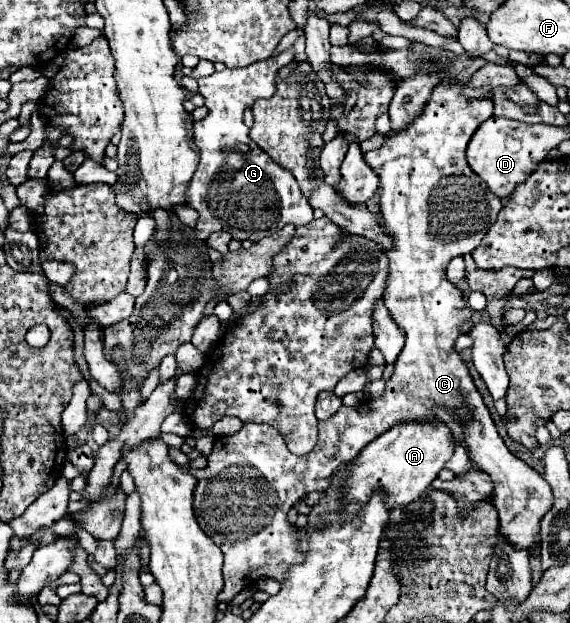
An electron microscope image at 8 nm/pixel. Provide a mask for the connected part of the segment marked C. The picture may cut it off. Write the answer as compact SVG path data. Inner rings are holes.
M436 86L430 102L424 112L402 132L396 132L392 138L384 140L384 146L374 152L366 152L364 160L380 178L380 210L384 220L384 230L394 238L394 248L386 252L390 260L390 274L386 282L384 304L390 310L392 318L406 332L406 344L402 354L396 360L394 374L386 382L386 388L380 398L364 400L364 406L348 408L342 406L330 420L320 422L320 434L316 448L306 456L296 456L286 450L284 438L276 428L268 424L244 424L238 434L218 436L214 440L212 454L208 456L208 466L202 470L192 470L188 466L182 472L196 476L198 484L194 488L194 514L212 542L224 552L224 588L218 594L218 602L232 602L232 598L244 588L252 586L256 580L270 576L278 582L284 582L288 568L304 562L304 554L296 552L296 530L288 526L286 514L294 502L304 498L308 492L324 492L338 472L340 466L352 462L358 452L370 444L380 434L388 432L392 426L404 422L434 422L436 408L446 410L462 428L462 446L468 452L470 462L474 462L482 472L486 472L494 482L492 504L500 516L500 534L516 548L532 552L540 544L540 518L552 508L554 496L550 484L528 464L518 460L500 438L486 404L482 402L480 392L476 390L466 362L454 348L454 342L460 334L468 334L474 326L472 308L468 306L460 288L448 282L444 270L454 256L470 254L484 238L488 228L496 222L496 216L502 208L500 198L496 198L480 180L478 174L466 164L466 146L476 132L476 126L492 116L490 100L466 100L460 90L464 86Z

